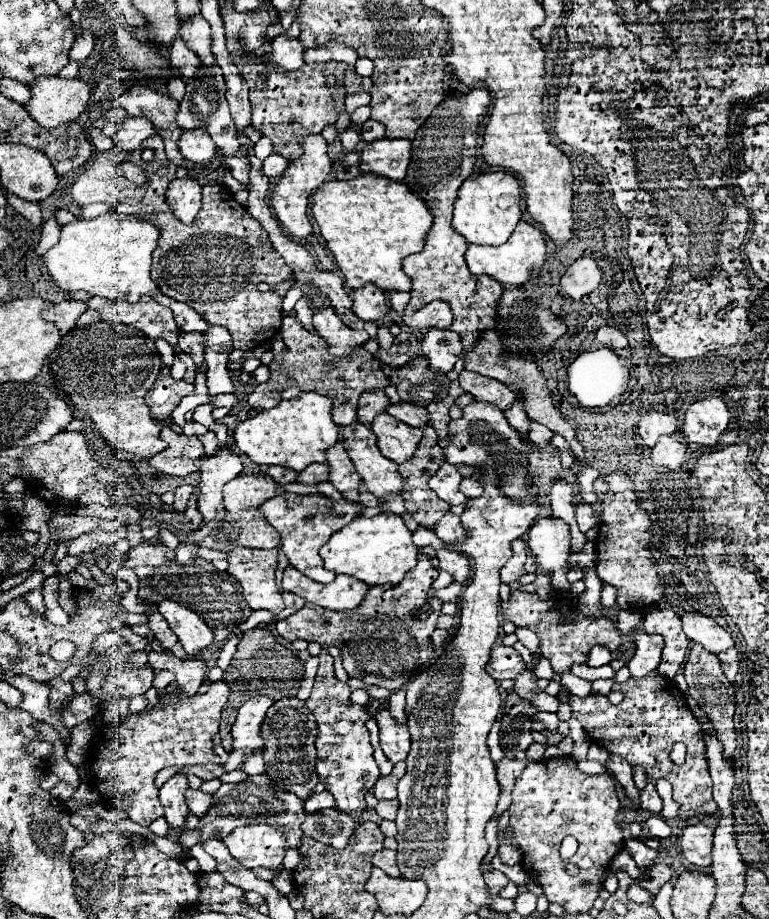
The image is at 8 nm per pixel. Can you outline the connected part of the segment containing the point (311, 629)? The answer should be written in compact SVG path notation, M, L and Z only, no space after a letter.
M420 554L416 568L408 572L398 586L370 586L360 606L374 608L374 612L362 612L362 616L358 616L356 610L334 612L306 602L304 608L286 620L276 622L276 632L286 642L300 638L306 642L318 642L322 646L336 646L350 678L360 678L368 684L384 686L394 692L416 678L434 660L430 634L434 632L436 618L440 614L426 610L424 606L428 604L428 590L436 576L438 570L432 568L430 558Z

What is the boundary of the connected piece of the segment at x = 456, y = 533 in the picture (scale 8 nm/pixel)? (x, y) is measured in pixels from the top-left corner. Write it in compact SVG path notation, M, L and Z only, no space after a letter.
M446 512L446 514L436 522L434 532L436 532L436 536L442 538L442 540L458 540L458 538L466 536L460 518L454 516L452 512Z

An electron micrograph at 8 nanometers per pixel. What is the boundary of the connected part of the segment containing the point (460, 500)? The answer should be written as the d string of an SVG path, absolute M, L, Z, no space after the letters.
M444 462L438 472L430 478L430 490L436 492L436 496L448 504L466 504L466 496L458 490L462 476L456 470L456 466Z

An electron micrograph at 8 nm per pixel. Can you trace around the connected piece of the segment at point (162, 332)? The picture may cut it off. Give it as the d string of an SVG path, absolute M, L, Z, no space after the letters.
M94 296L88 302L88 306L100 312L100 322L108 322L114 326L132 326L152 340L164 338L173 347L176 354L182 356L185 354L177 345L180 328L174 322L172 310L160 306L150 296L138 302L106 300L106 298Z

